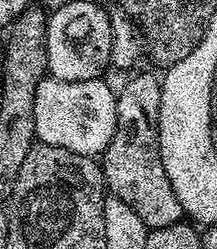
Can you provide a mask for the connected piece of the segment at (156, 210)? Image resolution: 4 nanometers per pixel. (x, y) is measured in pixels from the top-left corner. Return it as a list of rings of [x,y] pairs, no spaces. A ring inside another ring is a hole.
[[[137,71],[116,92],[116,133],[112,136],[108,148],[102,153],[102,171],[104,183],[111,195],[117,196],[149,230],[162,226],[174,226],[185,219],[184,207],[178,202],[178,194],[174,194],[174,186],[170,186],[170,178],[166,178],[166,170],[160,157],[160,138],[157,128],[160,122],[160,103],[162,102],[162,80],[152,72]]]

